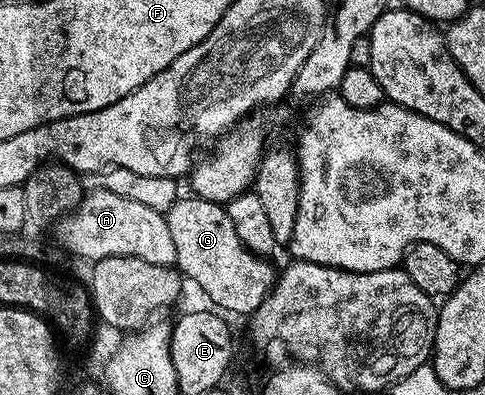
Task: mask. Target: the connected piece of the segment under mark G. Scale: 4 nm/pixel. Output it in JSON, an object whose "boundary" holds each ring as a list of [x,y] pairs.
{"boundary":[[[178,196],[165,213],[165,222],[175,243],[176,268],[188,280],[190,277],[218,305],[218,310],[226,309],[221,310],[226,314],[252,315],[273,290],[278,270],[273,270],[272,260],[257,256],[239,239],[224,204],[209,201],[206,197],[188,196]]]}

